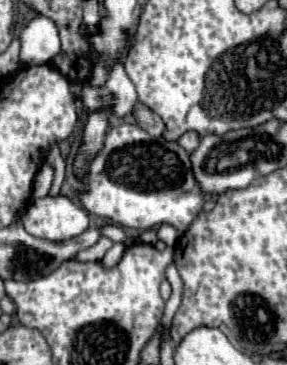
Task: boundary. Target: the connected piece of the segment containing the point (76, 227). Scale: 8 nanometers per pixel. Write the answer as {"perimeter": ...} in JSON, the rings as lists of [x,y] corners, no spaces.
{"perimeter":[[[64,194],[32,198],[22,220],[30,234],[52,242],[74,238],[88,228],[88,212]]]}

